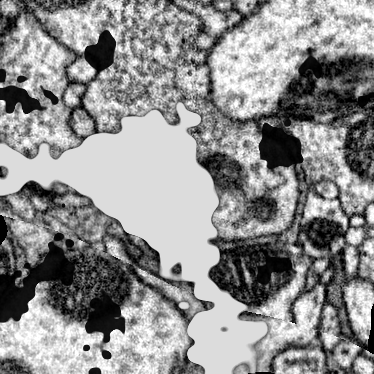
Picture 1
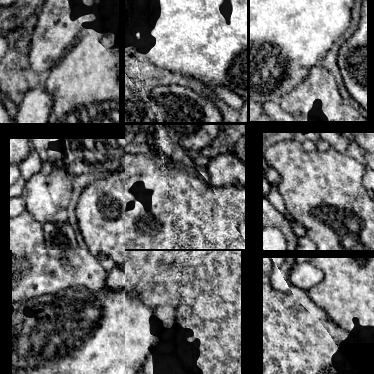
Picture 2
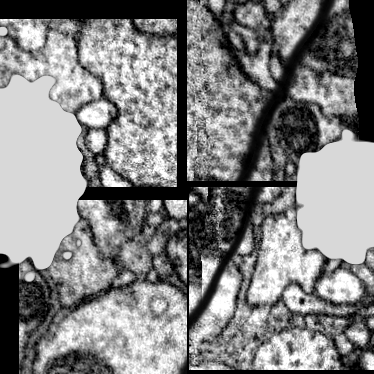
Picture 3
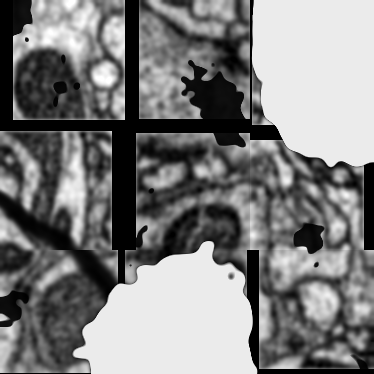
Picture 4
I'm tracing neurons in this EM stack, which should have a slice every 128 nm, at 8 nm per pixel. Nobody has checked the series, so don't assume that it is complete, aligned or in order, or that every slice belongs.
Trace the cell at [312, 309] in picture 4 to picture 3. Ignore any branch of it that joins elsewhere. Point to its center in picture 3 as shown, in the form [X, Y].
[340, 287]

